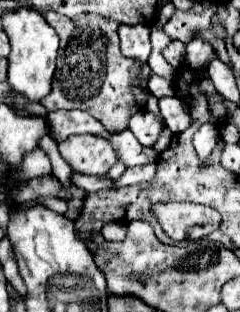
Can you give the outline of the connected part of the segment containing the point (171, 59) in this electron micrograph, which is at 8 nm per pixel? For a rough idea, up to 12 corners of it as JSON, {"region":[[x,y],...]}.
{"region":[[172,40],[161,54],[173,68],[183,66],[185,45]]}

